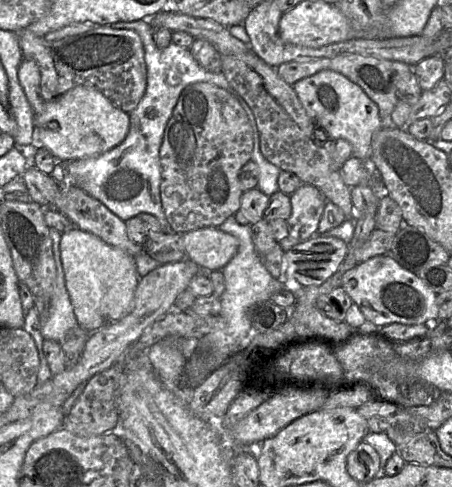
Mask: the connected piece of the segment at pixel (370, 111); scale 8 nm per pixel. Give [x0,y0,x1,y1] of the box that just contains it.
[292,70,383,162]

